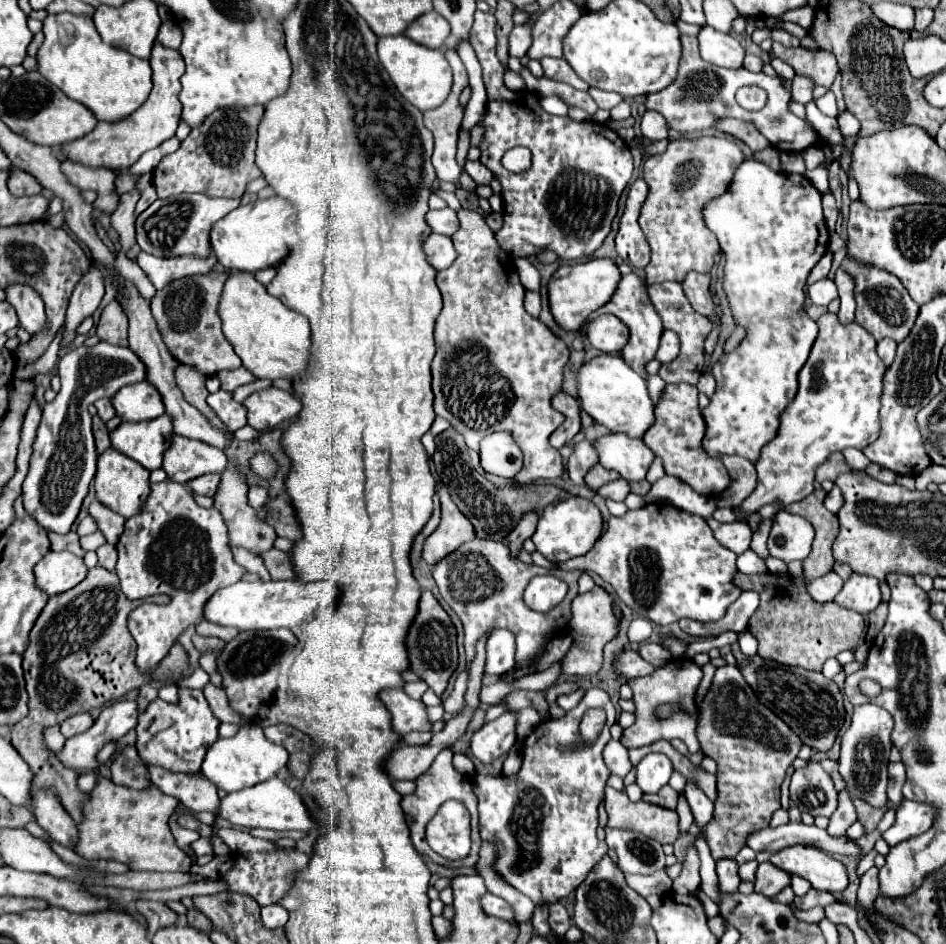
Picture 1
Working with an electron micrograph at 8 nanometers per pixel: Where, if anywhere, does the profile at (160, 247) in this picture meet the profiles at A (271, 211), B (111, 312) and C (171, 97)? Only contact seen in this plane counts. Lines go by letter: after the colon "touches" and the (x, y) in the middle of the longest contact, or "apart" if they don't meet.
A: touches (215, 223)
B: apart
C: apart

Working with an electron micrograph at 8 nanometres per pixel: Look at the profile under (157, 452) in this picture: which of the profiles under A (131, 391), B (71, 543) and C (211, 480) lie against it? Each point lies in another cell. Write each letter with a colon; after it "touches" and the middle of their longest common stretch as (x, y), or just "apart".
A: touches (144, 420)
B: apart
C: apart

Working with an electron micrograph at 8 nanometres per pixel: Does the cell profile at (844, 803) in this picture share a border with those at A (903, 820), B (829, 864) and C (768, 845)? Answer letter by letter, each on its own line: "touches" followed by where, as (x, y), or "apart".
A: apart
B: apart
C: touches (834, 836)

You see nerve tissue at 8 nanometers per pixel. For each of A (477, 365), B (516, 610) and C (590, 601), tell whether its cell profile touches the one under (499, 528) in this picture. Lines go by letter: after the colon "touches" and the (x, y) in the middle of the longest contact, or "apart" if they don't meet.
A: touches (463, 438)
B: touches (489, 539)
C: apart

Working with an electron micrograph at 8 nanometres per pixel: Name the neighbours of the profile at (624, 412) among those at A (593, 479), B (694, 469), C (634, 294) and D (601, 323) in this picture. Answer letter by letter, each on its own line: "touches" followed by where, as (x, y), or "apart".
A: apart
B: touches (653, 423)
C: touches (630, 366)
D: touches (608, 353)

